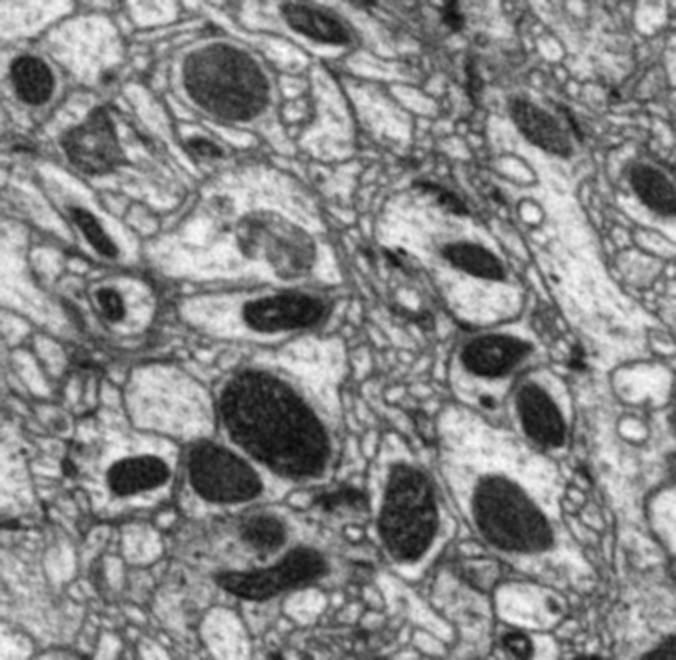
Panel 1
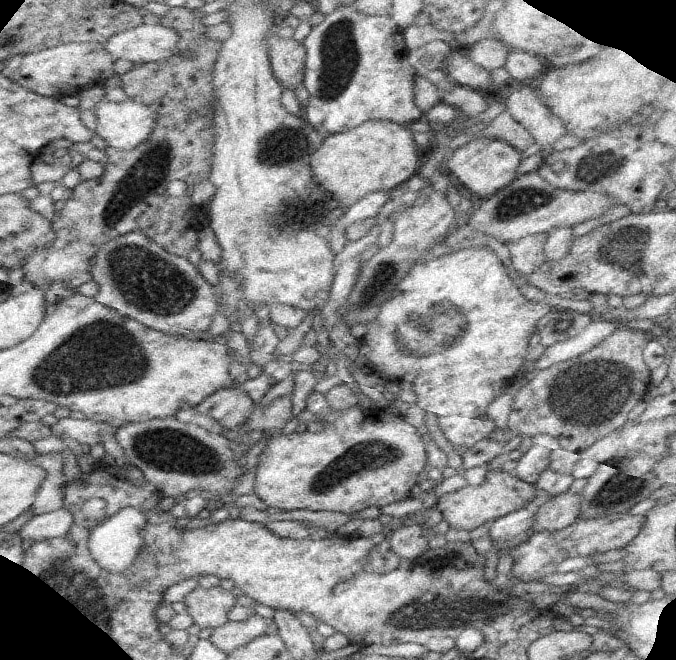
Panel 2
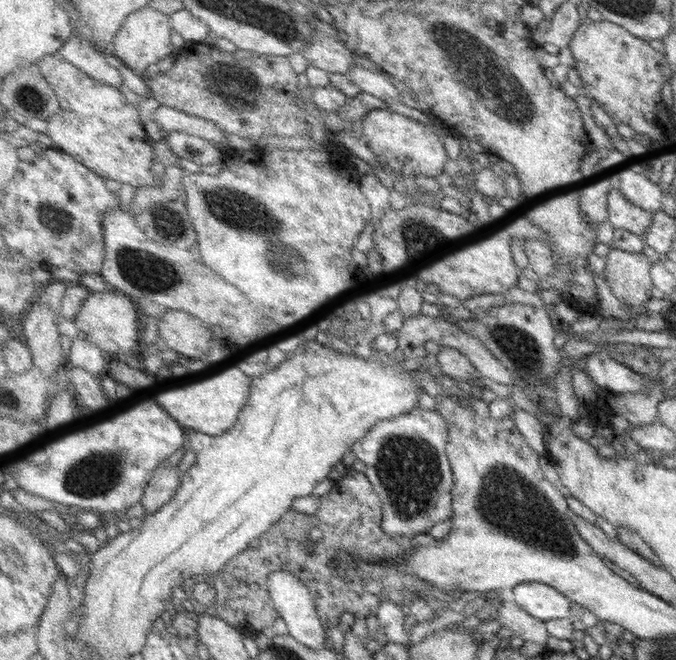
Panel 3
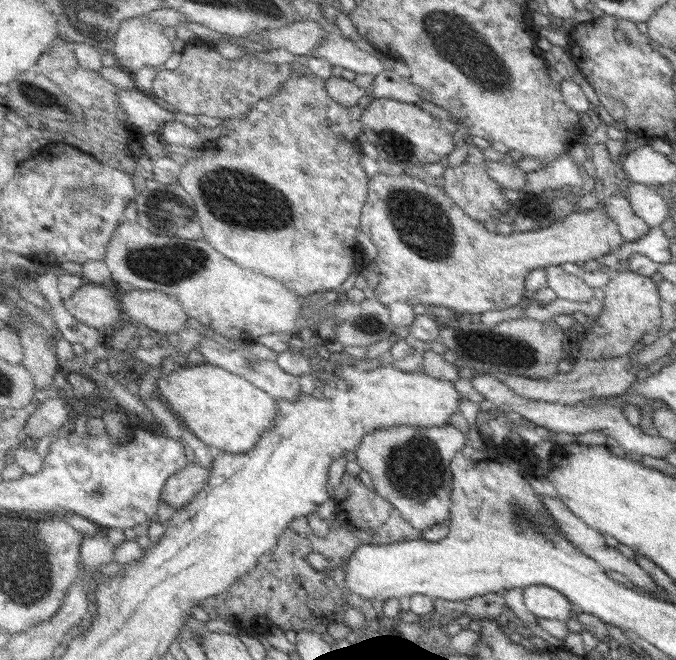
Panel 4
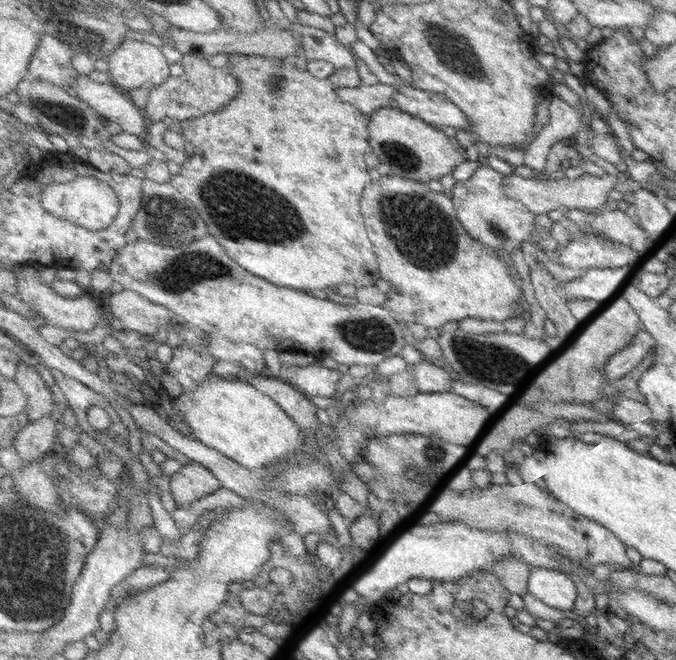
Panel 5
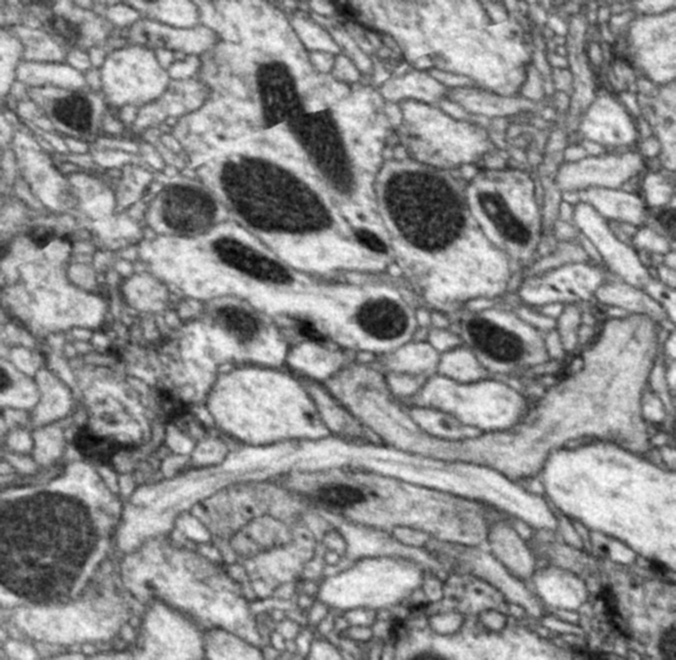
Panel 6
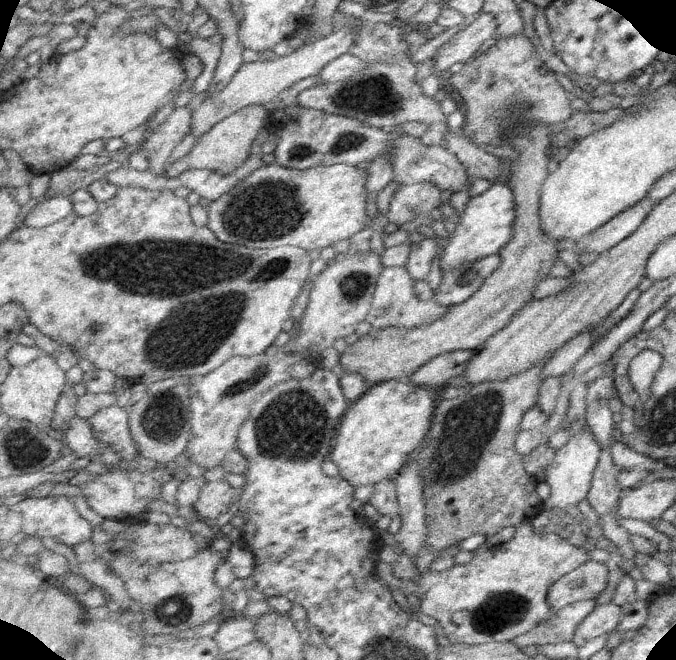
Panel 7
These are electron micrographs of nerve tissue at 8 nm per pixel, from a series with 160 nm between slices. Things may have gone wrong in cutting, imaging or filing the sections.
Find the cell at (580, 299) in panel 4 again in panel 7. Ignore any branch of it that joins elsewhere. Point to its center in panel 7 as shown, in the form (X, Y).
(482, 27)

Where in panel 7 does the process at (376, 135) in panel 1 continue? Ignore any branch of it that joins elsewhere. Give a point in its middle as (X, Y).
(225, 148)

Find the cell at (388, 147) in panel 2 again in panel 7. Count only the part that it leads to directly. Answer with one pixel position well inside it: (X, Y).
(382, 429)

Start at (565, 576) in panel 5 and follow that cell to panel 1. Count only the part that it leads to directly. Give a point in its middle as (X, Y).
(525, 605)

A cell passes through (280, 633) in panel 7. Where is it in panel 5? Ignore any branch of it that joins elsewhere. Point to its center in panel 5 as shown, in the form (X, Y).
(41, 402)

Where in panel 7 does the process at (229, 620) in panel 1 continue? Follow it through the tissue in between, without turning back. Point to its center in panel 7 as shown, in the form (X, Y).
(589, 580)

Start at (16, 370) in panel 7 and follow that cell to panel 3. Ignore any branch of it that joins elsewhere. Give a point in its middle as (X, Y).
(146, 39)

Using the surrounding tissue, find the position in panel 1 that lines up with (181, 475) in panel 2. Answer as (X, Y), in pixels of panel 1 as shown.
(553, 377)

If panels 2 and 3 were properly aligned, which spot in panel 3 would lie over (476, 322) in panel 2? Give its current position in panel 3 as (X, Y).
(250, 228)

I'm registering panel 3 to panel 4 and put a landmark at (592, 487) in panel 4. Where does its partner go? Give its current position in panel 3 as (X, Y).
(588, 478)

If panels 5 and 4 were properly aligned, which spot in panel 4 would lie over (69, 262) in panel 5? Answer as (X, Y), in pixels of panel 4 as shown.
(73, 254)

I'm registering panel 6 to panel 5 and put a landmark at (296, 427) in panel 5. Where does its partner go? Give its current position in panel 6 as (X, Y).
(304, 409)

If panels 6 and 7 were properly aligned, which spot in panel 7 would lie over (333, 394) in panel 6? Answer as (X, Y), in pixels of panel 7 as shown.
(393, 374)

